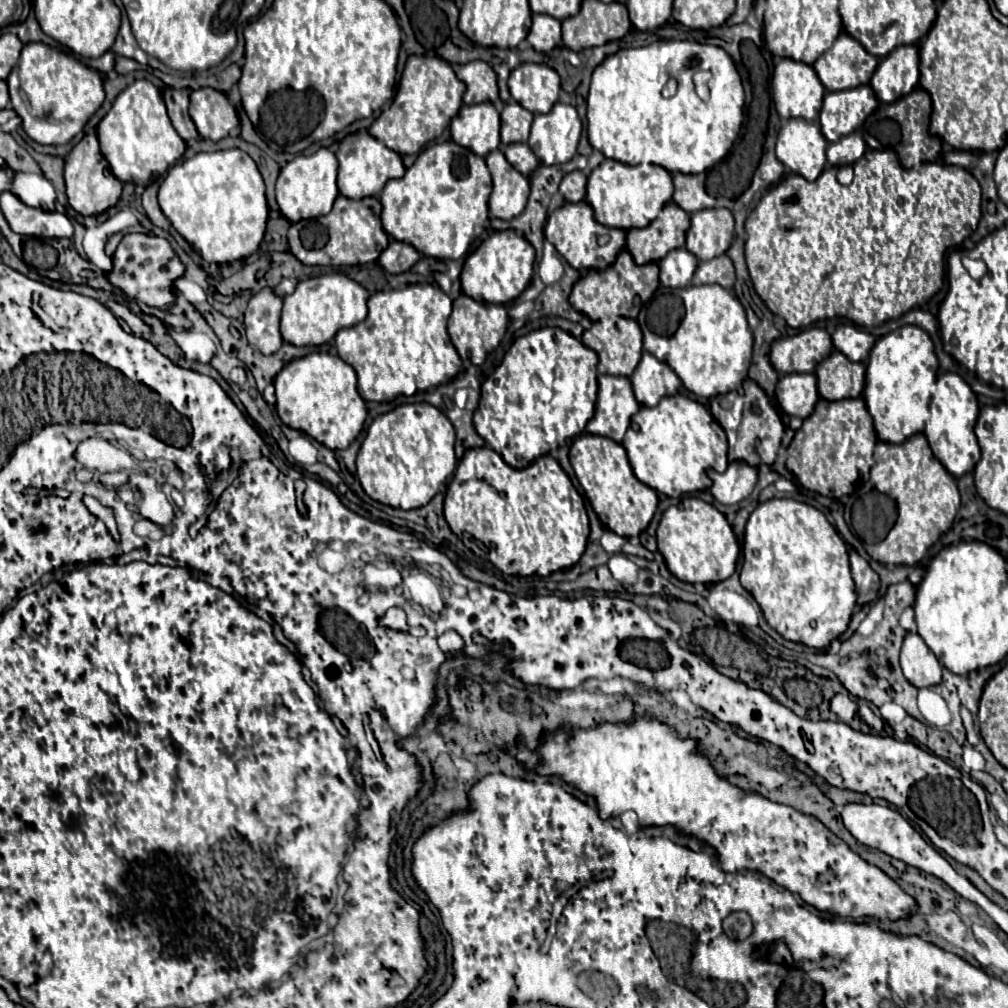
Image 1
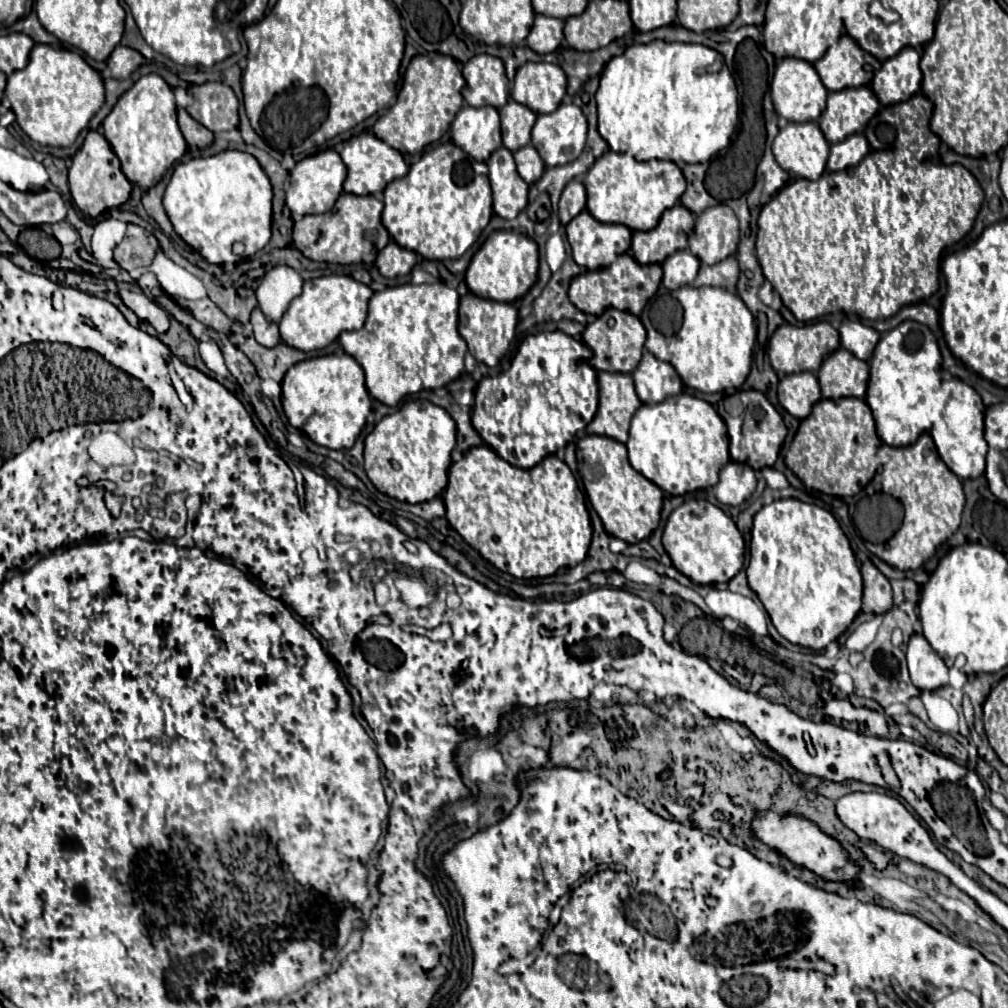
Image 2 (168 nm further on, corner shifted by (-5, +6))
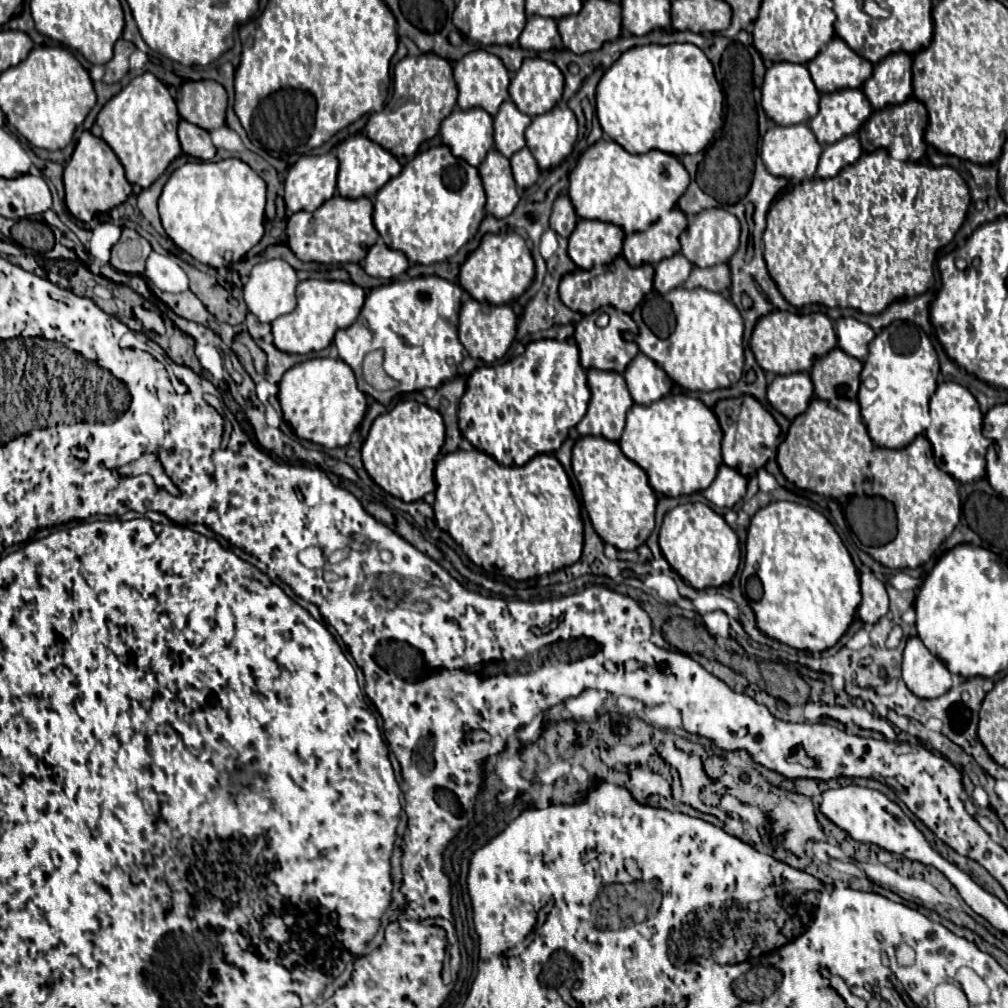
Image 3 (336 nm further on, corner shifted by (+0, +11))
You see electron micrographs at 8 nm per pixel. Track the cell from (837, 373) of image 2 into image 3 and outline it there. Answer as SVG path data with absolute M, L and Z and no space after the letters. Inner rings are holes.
M834 347L826 357L818 359L810 371L814 393L820 399L856 399L860 387L862 361Z

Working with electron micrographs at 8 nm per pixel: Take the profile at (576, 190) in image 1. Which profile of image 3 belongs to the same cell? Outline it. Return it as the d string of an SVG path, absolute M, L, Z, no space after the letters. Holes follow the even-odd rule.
M560 193L554 207L552 207L552 215L550 215L550 227L562 235L562 237L568 237L572 233L572 229L576 227L578 223L578 217L576 217L576 211L570 203L570 197L566 193Z

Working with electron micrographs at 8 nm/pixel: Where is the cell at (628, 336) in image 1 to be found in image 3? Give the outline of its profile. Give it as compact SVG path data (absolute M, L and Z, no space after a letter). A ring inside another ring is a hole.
M606 307L604 309L610 315L610 323L606 327L598 327L596 325L596 317L598 313L592 315L584 315L584 319L576 325L576 343L580 349L580 365L584 369L588 367L596 367L596 369L604 369L604 371L616 371L622 373L628 363L636 357L638 353L638 345L636 345L636 335L638 335L638 327L634 323L634 319L624 313L624 311L616 311L614 307Z

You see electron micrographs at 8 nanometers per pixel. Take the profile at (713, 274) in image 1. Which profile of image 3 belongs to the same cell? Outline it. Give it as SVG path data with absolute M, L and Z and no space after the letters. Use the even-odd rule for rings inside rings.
M720 263L716 267L706 267L706 269L694 267L688 277L688 283L684 283L684 287L686 289L704 287L704 289L726 295L730 289L730 269L726 263Z

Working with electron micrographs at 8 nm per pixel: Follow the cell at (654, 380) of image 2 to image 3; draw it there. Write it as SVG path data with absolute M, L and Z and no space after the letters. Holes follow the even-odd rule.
M638 353L624 371L630 395L640 405L650 405L656 399L664 397L672 389L672 379L666 371L644 353Z

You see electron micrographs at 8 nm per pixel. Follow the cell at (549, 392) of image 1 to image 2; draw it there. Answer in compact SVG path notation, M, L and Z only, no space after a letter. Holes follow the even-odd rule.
M543 332L527 336L519 346L517 356L511 362L511 368L499 374L497 378L481 378L475 388L475 404L471 412L473 428L495 450L505 462L517 468L533 468L545 456L555 454L565 448L579 430L585 430L589 420L597 410L597 372L589 364L589 348L585 342L575 340L563 332Z

